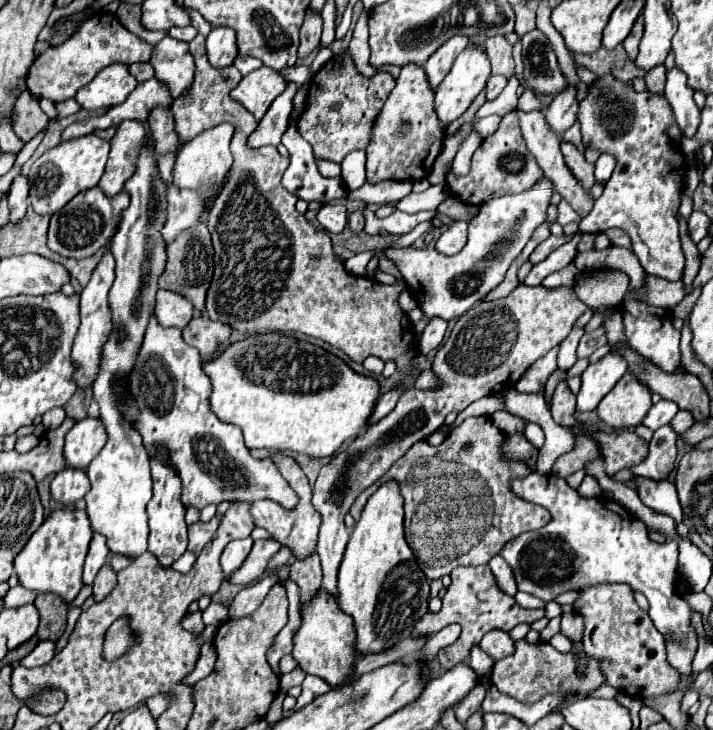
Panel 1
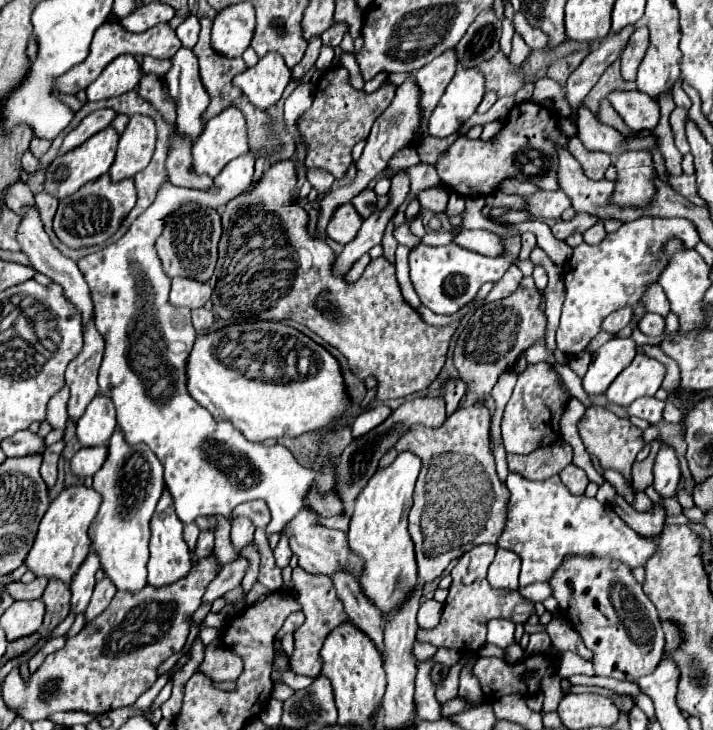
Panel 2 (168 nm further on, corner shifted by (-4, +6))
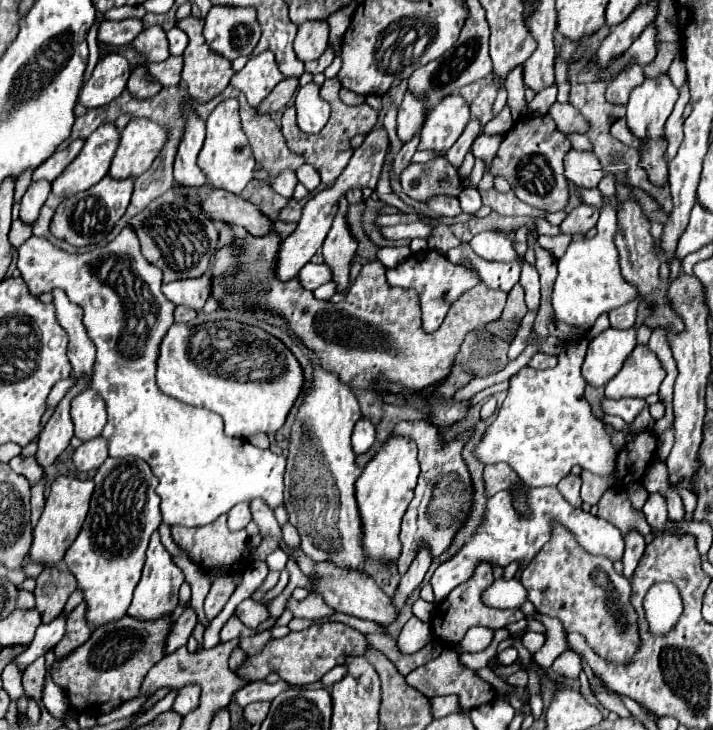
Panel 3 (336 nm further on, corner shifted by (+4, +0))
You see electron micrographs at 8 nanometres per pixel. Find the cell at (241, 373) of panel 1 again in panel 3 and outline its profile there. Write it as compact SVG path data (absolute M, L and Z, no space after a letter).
M232 319L200 323L194 327L188 323L174 323L160 343L156 365L160 391L182 403L218 413L224 419L224 433L228 437L248 439L254 433L276 433L282 427L302 387L302 369L296 357L284 347L280 339L272 337L260 327L244 325Z

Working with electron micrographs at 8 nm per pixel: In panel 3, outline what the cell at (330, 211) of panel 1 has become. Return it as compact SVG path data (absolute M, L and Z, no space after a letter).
M344 197L340 199L340 209L334 219L334 225L322 245L324 249L324 263L332 271L332 281L336 283L336 293L346 293L350 285L350 267L356 253L356 241L352 239L348 225L346 225L346 207Z

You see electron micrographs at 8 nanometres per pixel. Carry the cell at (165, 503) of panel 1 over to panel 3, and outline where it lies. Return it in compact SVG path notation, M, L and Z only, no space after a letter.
M156 531L152 535L152 539L150 539L142 579L136 585L134 599L132 599L130 607L128 607L128 615L132 615L134 619L140 619L140 621L156 621L156 619L168 617L178 607L178 589L180 589L182 583L184 583L184 573L172 563L172 557L164 549L164 545L160 543L158 531Z

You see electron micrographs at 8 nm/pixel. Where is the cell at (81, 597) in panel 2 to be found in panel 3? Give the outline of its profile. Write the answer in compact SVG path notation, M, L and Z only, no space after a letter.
M64 615L56 617L56 619L54 619L52 623L48 623L48 625L40 625L38 631L36 631L34 641L32 641L32 643L26 647L26 651L24 651L22 655L18 655L16 661L14 661L14 665L20 669L20 673L24 673L24 671L28 669L28 665L34 663L34 659L46 655L46 653L62 639L64 631L66 631L66 617L64 617Z

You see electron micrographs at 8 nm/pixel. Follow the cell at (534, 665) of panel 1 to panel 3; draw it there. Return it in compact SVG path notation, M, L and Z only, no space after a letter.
M444 649L440 657L436 657L434 661L430 661L430 663L418 667L418 669L414 669L406 677L406 683L410 687L414 687L416 691L420 691L422 695L426 695L426 697L434 697L434 695L456 695L458 697L458 707L464 713L476 709L476 707L480 707L484 703L490 703L496 697L496 691L494 691L492 685L488 685L486 681L478 679L474 671L466 669L462 663L456 661L456 651L454 649Z

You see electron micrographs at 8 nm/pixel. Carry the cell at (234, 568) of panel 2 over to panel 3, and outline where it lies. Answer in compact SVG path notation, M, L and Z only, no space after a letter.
M186 609L176 621L174 621L174 625L172 625L172 629L170 629L170 633L168 633L168 637L166 637L166 645L164 645L164 655L170 655L172 651L176 651L178 647L182 647L182 645L186 645L186 641L188 641L188 637L190 637L190 633L192 633L192 629L194 629L194 625L196 625L196 613L194 613L194 609Z

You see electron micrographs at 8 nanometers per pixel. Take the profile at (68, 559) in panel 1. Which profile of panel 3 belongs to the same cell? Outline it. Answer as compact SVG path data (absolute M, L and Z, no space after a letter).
M58 475L52 481L52 491L46 497L46 507L38 519L38 525L34 527L34 539L32 539L32 549L30 549L30 559L44 563L44 565L56 565L62 561L64 551L72 545L76 539L76 533L80 533L80 527L84 523L84 517L88 513L88 503L94 491L92 479L76 479L76 477L64 477Z

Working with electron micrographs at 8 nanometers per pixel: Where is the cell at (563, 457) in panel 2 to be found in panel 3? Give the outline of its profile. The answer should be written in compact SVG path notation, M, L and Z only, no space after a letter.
M496 463L484 467L484 489L488 497L492 497L496 491L510 489L512 485L514 485L514 471L508 463Z

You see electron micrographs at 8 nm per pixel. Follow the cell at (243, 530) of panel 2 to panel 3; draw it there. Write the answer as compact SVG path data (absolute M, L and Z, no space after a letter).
M238 503L236 507L232 507L232 511L228 511L228 527L234 531L244 529L250 523L250 519L250 503Z

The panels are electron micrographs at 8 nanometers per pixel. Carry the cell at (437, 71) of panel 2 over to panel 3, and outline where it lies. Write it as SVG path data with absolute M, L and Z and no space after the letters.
M406 93L398 109L398 123L396 123L398 139L406 143L414 133L422 129L422 125L424 125L424 103L414 95Z

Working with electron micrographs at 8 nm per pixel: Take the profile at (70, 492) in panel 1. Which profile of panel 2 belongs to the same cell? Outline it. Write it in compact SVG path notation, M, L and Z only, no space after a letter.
M98 445L98 447L82 447L70 461L70 471L74 477L78 479L86 479L92 477L100 465L106 459L106 445Z

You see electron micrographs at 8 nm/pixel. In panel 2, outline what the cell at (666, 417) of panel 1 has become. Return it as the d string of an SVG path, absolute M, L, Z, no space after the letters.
M640 397L640 401L634 401L628 407L628 413L640 419L646 419L650 425L656 425L662 419L664 413L664 401L656 399L656 397Z

